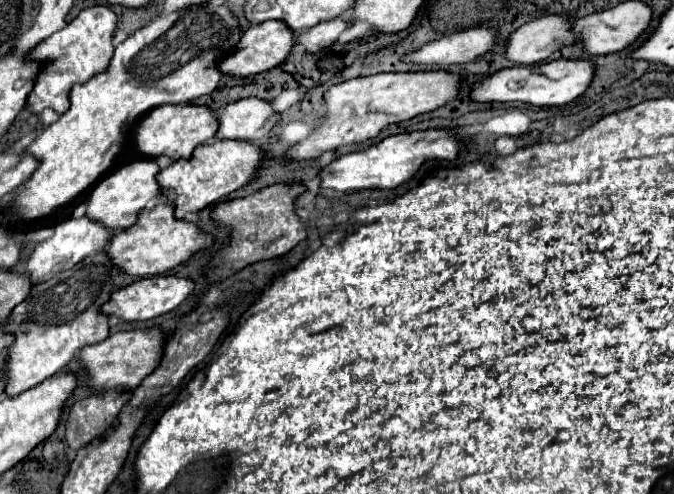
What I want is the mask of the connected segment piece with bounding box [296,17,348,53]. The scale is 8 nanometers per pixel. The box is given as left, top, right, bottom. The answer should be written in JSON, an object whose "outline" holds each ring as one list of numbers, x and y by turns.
{"outline":[[342,17,332,19,332,21,324,21,316,27,310,27,302,33,298,33,296,43,304,47,306,53,318,53,324,47,328,47,332,41,338,39,338,35,348,27,348,21,344,21]]}

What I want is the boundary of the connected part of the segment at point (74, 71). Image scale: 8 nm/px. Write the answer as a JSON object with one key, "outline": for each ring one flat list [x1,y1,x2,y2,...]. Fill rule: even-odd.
{"outline":[[88,7,82,9,80,15,68,23,64,29,56,31,48,39,40,41,28,55,36,63,42,63,34,91,28,95,26,109,34,115,40,115,44,109,54,109,56,113,64,113,70,105,68,93,74,83,86,83,96,73,102,73,108,69,108,63,112,59,114,47,112,47,112,35,116,31,116,15,108,7]]}

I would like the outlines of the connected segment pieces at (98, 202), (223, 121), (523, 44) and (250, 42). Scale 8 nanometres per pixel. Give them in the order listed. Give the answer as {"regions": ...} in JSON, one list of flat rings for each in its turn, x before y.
{"regions":[[[152,159,132,161,114,169,106,177,102,177,88,193,86,215,92,221,98,221,100,225,106,225,106,229,126,229,134,225,134,221,138,219,138,213,160,199,160,187,156,181,158,171,160,167]],[[248,97,228,103,218,115,216,141,238,139,238,141,260,141,276,125,280,115,270,107,268,101]],[[546,15,516,29,504,45,504,55,516,65,536,65,564,45,572,45,570,17]],[[264,21,264,23,250,27,240,37,234,53,218,61,218,69,222,69,224,75,232,75,232,77,252,77,256,73,264,73,280,65,290,55,292,45,294,45,294,33,282,21]]]}

